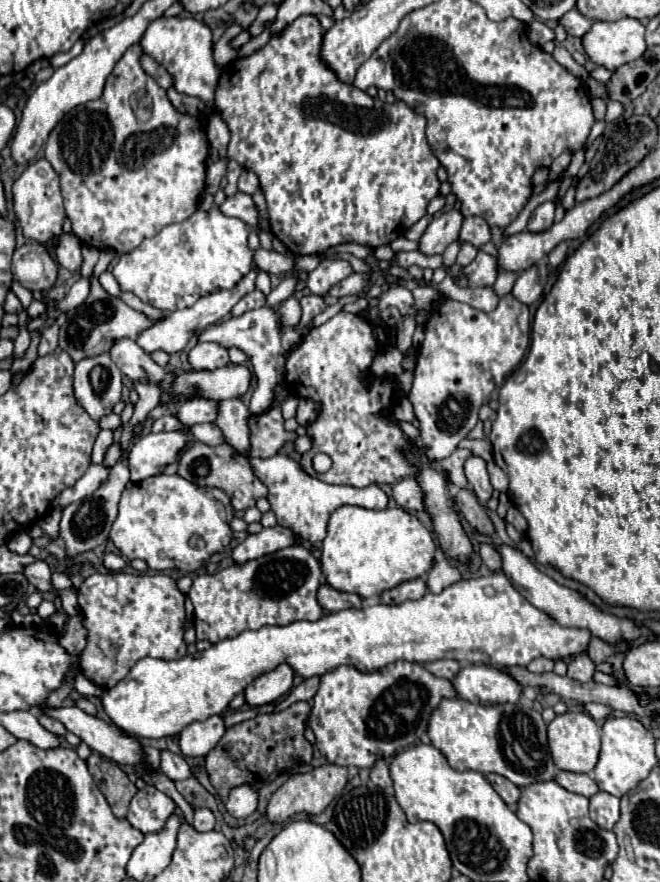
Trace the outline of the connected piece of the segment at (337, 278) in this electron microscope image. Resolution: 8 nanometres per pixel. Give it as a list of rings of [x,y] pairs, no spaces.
[[[333,258],[333,260],[323,260],[307,278],[307,288],[313,294],[327,294],[331,290],[331,286],[335,286],[337,282],[341,282],[343,278],[347,278],[353,272],[351,264],[343,258]]]

